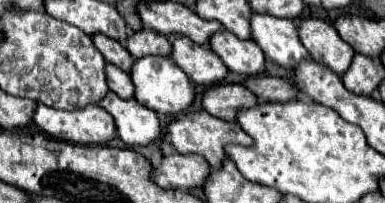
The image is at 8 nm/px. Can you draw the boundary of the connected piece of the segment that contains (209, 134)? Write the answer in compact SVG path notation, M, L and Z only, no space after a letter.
M204 110L182 114L178 120L170 122L166 126L166 134L170 136L172 146L180 154L190 154L190 152L192 154L200 154L200 156L206 158L206 162L210 164L212 170L218 170L222 166L222 160L226 156L226 152L224 152L224 146L226 144L242 144L242 146L252 144L252 138L236 122L228 122L228 120L222 120L222 118L214 118L208 112L204 112Z

